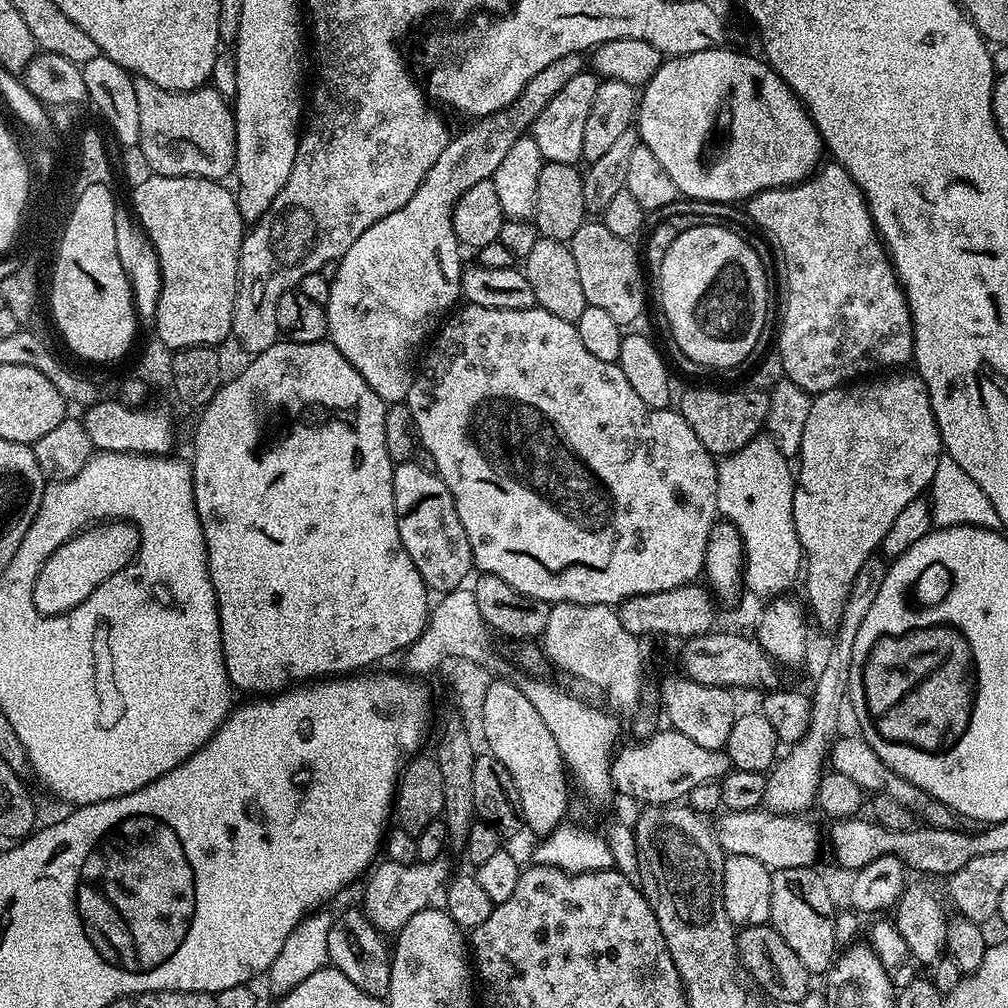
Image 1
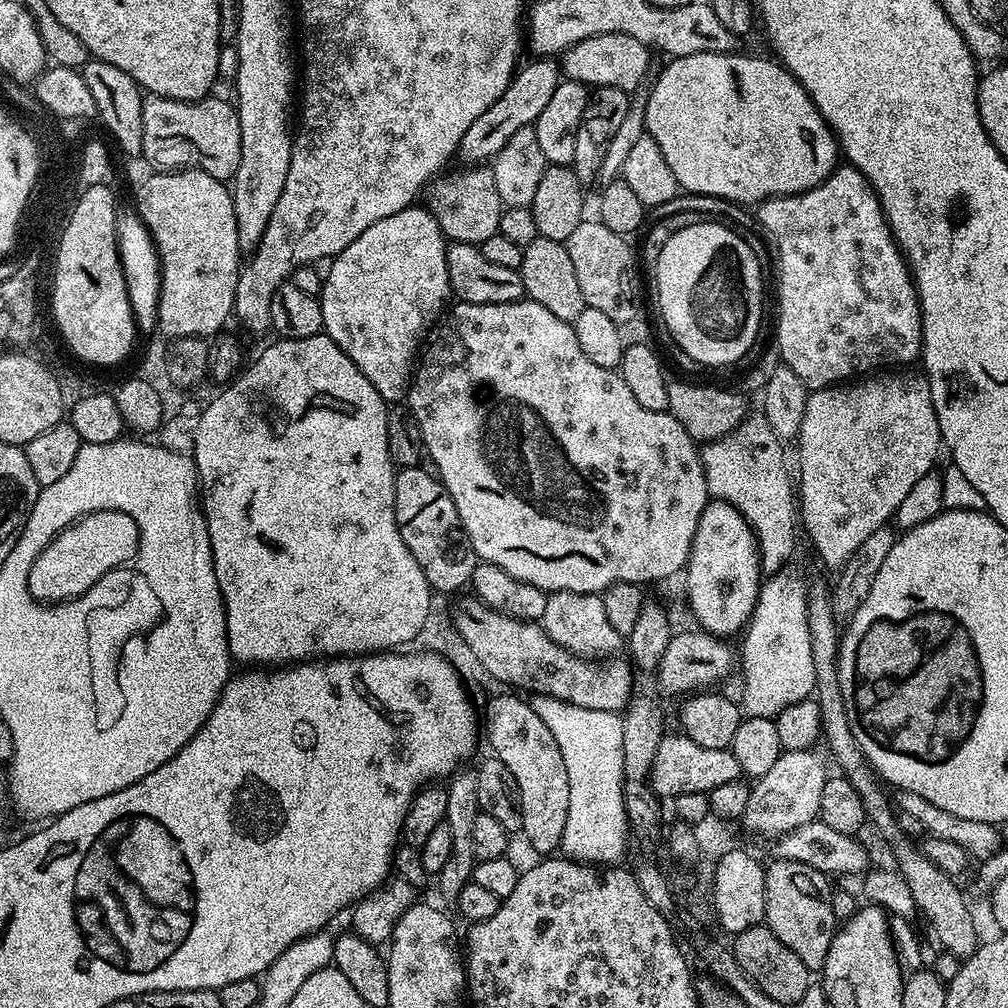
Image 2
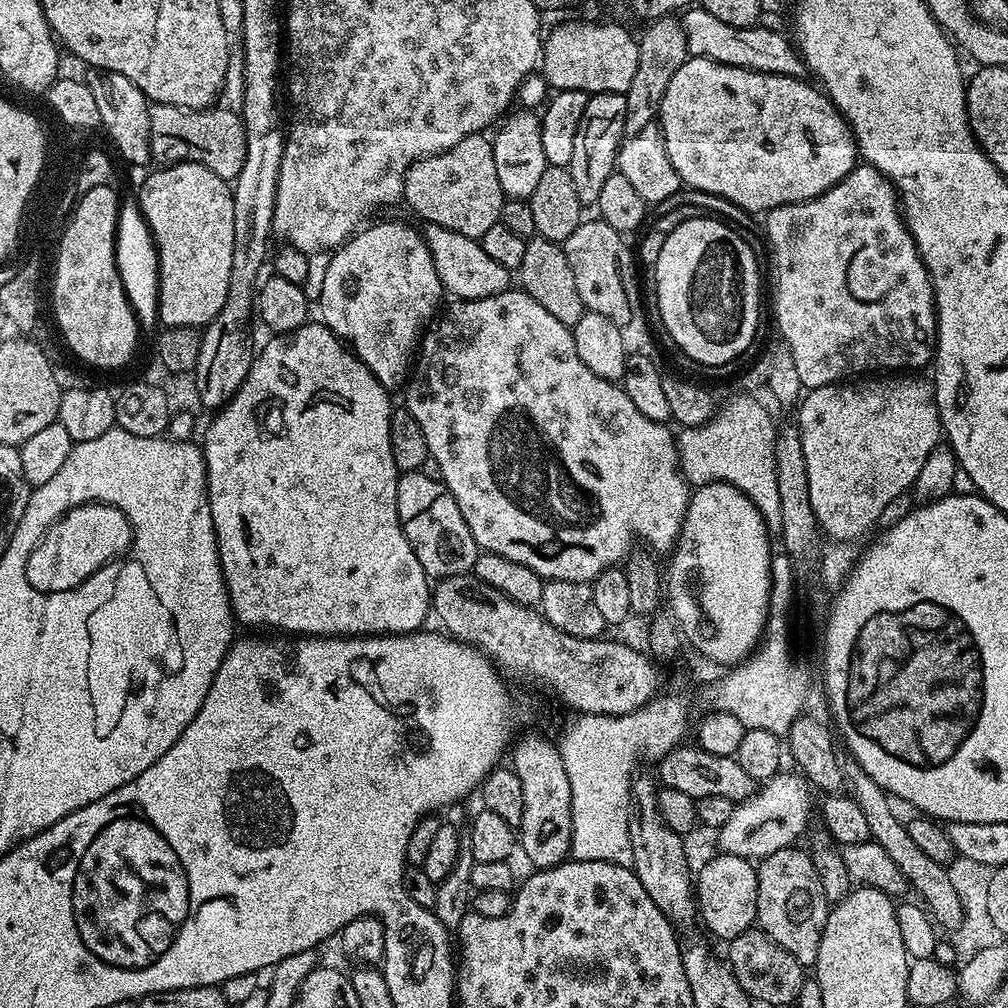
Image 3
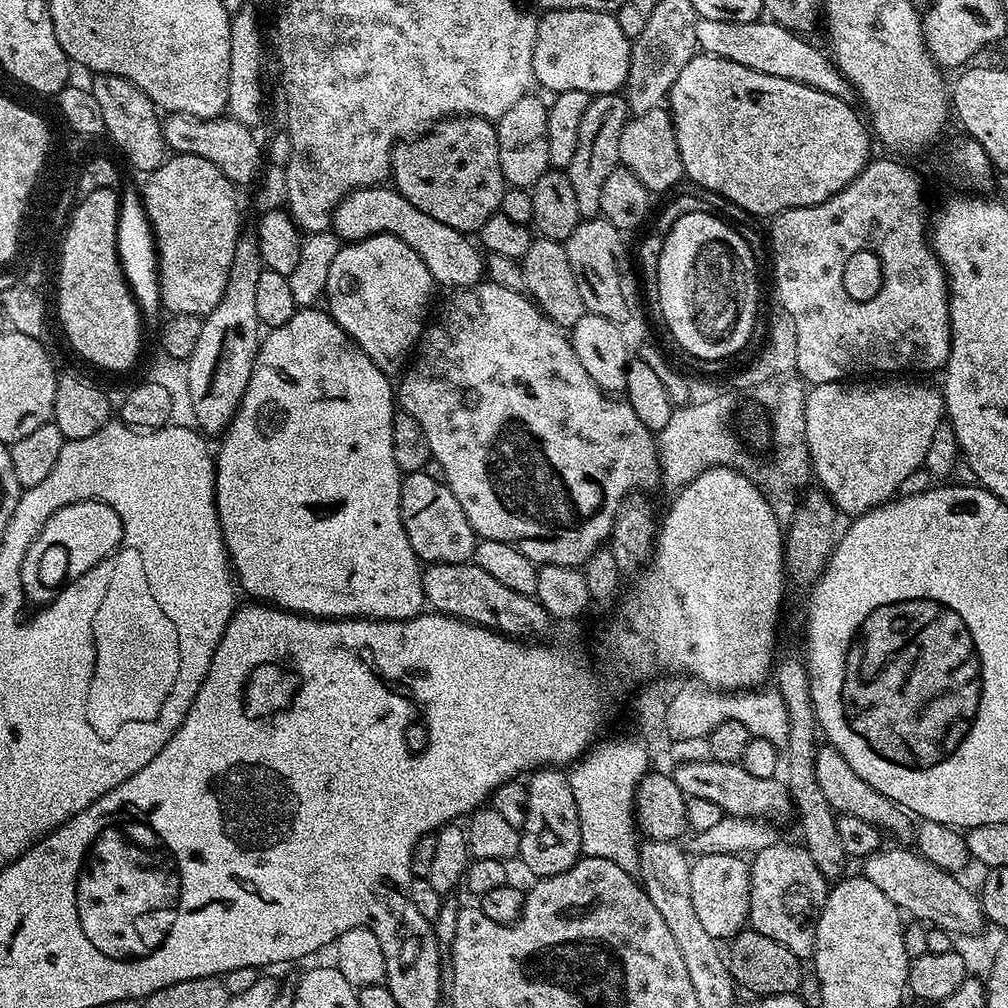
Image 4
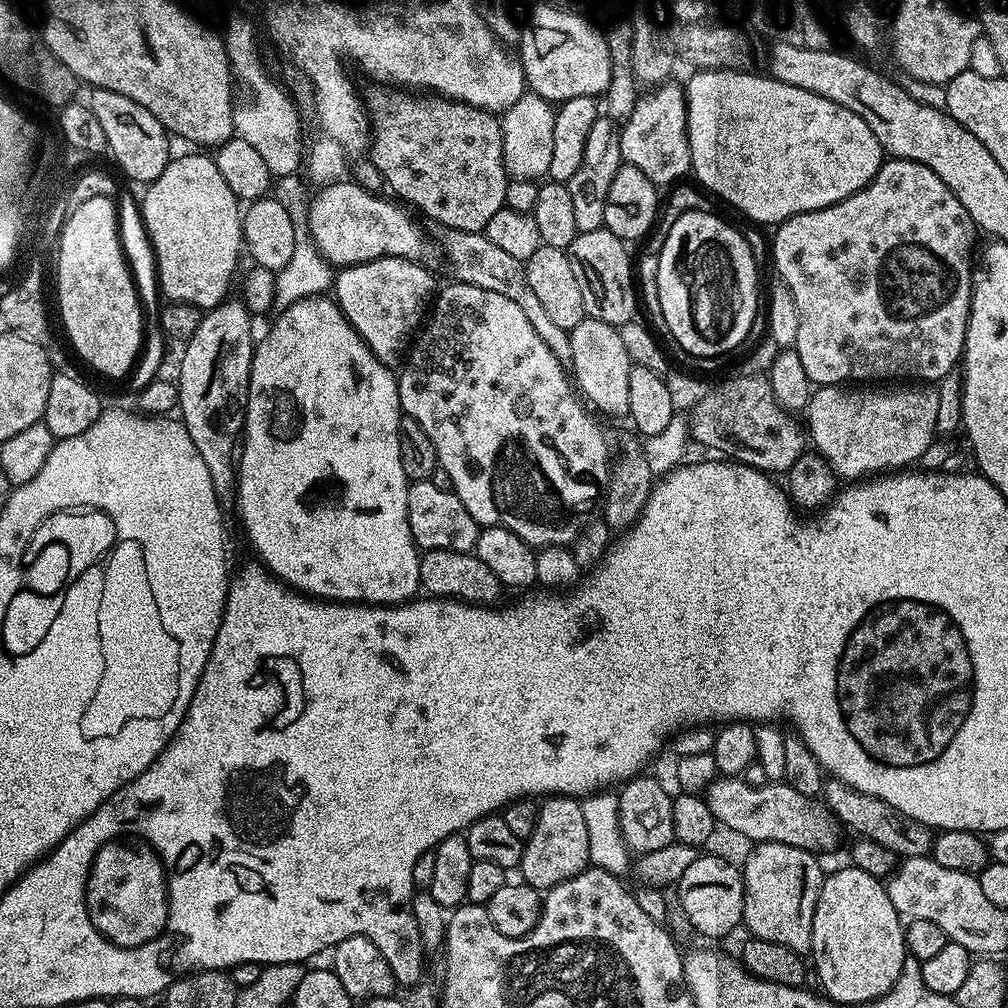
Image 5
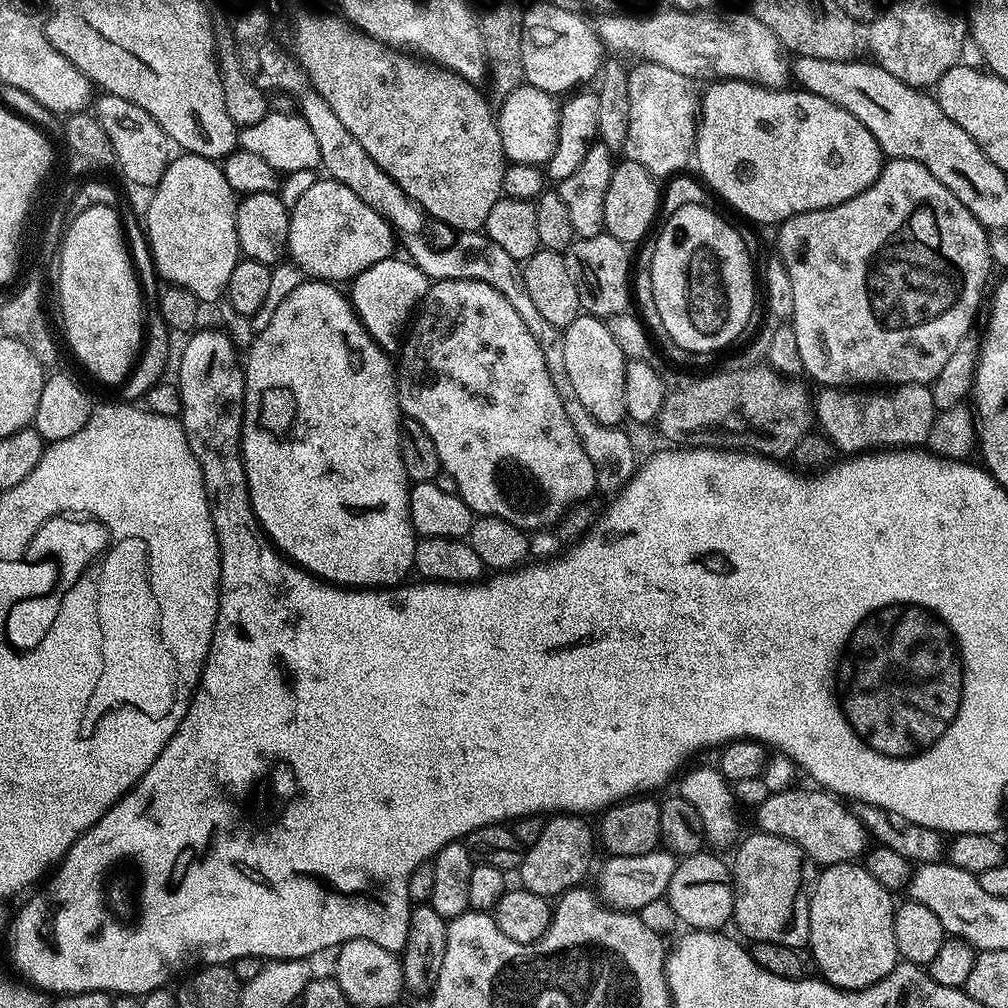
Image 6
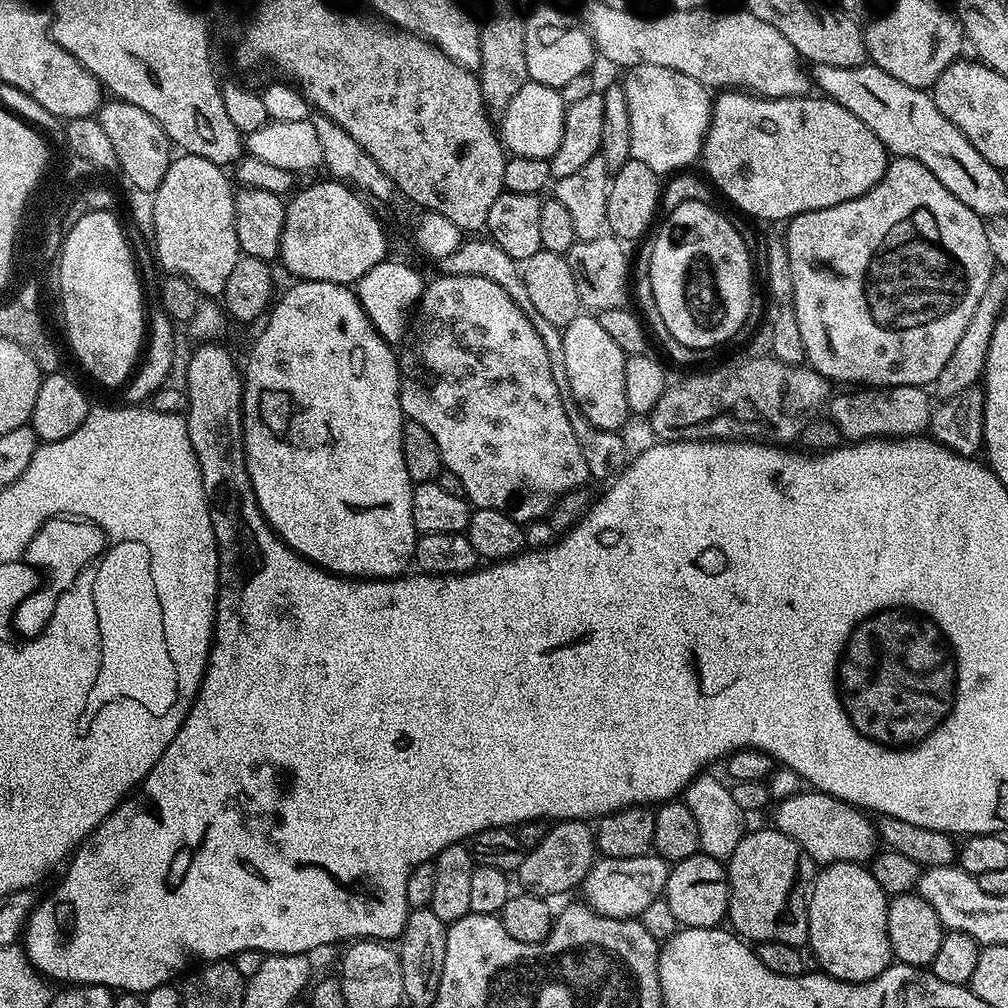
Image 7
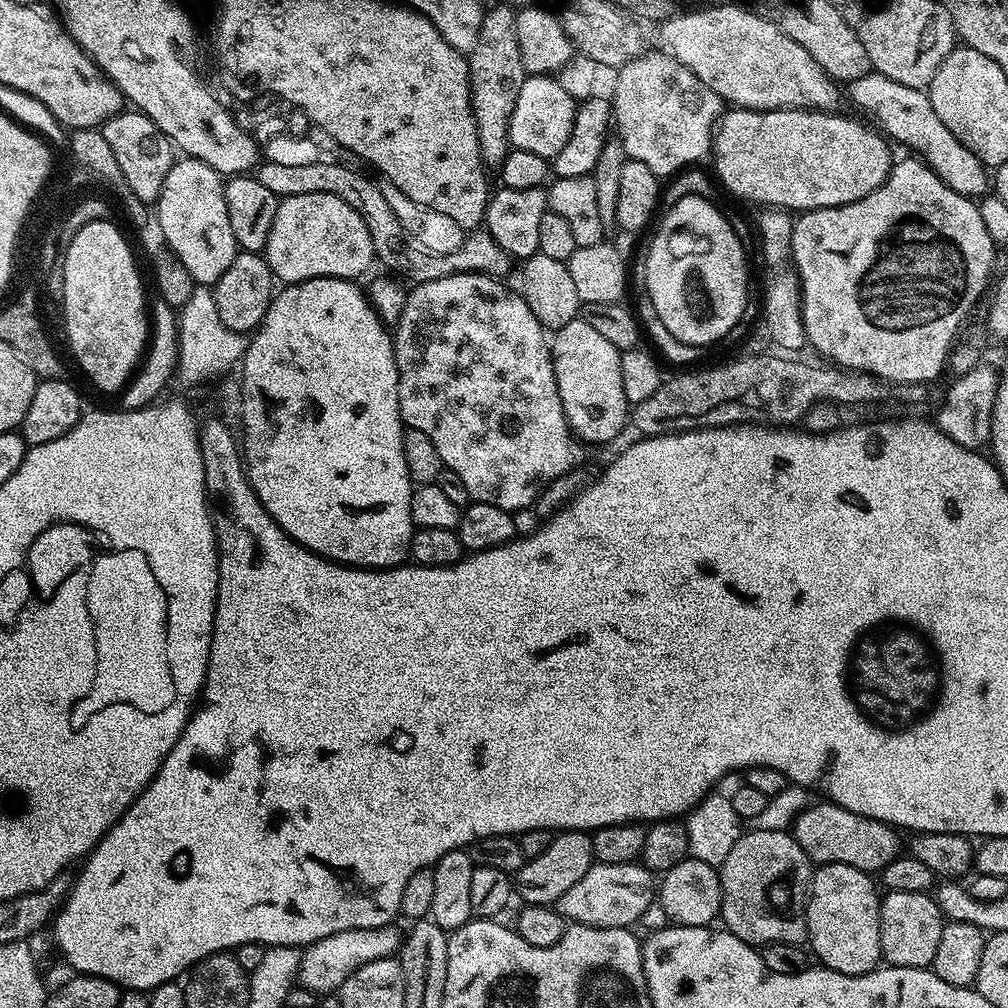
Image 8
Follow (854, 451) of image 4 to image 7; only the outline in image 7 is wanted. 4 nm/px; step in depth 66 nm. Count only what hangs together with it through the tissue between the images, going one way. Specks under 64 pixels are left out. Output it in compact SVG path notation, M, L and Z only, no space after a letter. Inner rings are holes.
M915 384L906 386L894 386L893 388L878 388L875 386L864 386L859 390L844 390L844 393L833 395L826 405L827 415L836 424L841 437L845 441L855 442L858 440L871 440L873 438L903 438L905 436L920 436L929 427L933 401L928 401L928 396L923 387Z

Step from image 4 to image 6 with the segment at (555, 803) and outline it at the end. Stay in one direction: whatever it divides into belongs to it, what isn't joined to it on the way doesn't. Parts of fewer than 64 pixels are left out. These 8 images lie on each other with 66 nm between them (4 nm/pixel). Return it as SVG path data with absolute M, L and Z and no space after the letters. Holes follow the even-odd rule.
M552 814L545 819L544 825L542 826L542 834L538 834L538 842L527 845L524 861L520 864L518 869L518 877L520 876L519 883L526 889L530 890L534 894L539 896L547 896L549 898L559 898L564 895L564 893L569 892L572 888L583 885L585 883L584 875L588 872L588 867L592 864L592 836L594 840L594 832L588 829L587 819L581 818L576 814Z

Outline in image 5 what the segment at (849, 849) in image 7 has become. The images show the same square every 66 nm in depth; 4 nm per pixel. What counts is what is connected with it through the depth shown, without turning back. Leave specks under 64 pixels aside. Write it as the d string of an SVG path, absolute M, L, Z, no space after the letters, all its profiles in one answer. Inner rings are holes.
M720 776L712 781L702 792L703 798L710 806L717 825L729 828L751 842L782 842L786 846L798 846L813 854L828 852L840 844L842 825L819 799L803 796L798 790L785 782L769 782L761 788L747 784L740 776Z

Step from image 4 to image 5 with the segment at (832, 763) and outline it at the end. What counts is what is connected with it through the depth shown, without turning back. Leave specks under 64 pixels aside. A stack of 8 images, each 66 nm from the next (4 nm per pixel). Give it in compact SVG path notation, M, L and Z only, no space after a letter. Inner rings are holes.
M828 778L823 781L822 800L829 812L840 821L845 829L853 828L857 837L873 840L886 846L897 858L910 856L927 856L932 851L934 839L933 829L927 828L922 822L894 810L886 802L882 802L876 796L862 794L854 790L846 782L835 778Z

